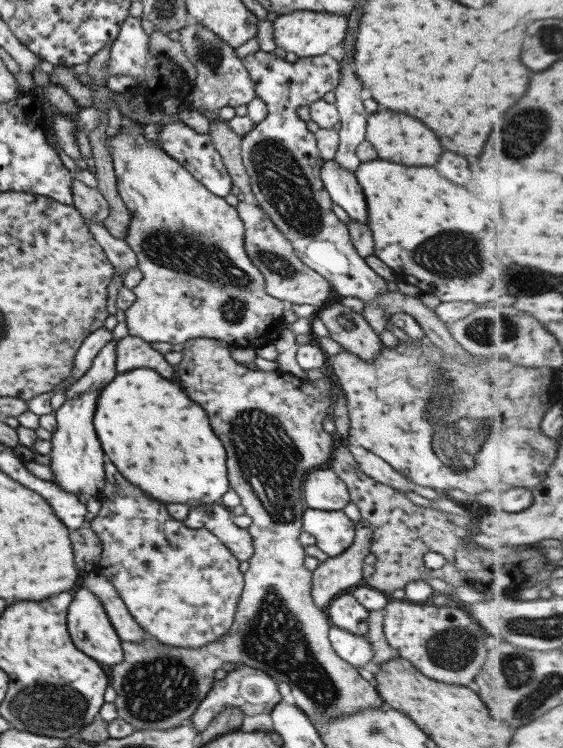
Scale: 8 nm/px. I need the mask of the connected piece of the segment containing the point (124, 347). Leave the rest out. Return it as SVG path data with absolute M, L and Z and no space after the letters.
M128 334L115 343L114 369L121 373L136 368L151 368L163 378L171 378L173 374L164 355L151 348L148 342Z

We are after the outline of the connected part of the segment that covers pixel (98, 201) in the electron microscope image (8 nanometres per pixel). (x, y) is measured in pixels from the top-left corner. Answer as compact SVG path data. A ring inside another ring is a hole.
M72 175L72 206L75 207L84 220L100 223L108 215L108 204L104 196L96 189L83 185Z

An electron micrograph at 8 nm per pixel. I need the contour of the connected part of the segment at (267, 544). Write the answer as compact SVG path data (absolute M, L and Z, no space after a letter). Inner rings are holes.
M196 338L185 341L181 350L181 362L177 364L177 380L181 384L181 388L185 390L185 394L189 396L189 400L193 400L197 406L201 406L207 414L207 420L213 428L213 434L223 442L223 448L227 452L227 478L229 486L237 494L241 506L245 508L244 514L251 519L251 524L245 530L252 540L253 554L247 560L249 567L247 571L243 572L243 586L239 598L236 603L235 614L233 615L233 622L229 625L229 630L214 643L207 643L197 648L177 648L167 646L166 644L158 643L153 637L151 640L142 640L136 643L121 642L122 659L121 662L114 664L111 667L111 686L116 692L114 698L114 705L117 711L117 716L128 722L136 731L148 729L165 729L179 726L185 719L188 719L203 697L209 692L213 685L213 672L217 668L221 668L225 662L233 662L233 664L243 664L250 666L254 669L262 670L263 673L274 679L276 682L286 682L290 686L291 696L293 696L294 706L301 712L305 713L307 718L315 726L318 731L319 727L328 721L329 717L338 717L341 715L352 715L358 713L361 709L377 708L380 705L381 698L378 696L376 689L371 687L367 680L363 679L351 663L345 662L337 653L332 649L328 639L328 628L330 623L324 610L320 609L313 600L309 592L311 591L311 571L304 567L305 552L304 547L299 543L299 532L302 531L301 516L305 509L304 503L301 498L301 488L304 478L312 470L317 469L317 466L325 464L325 462L333 458L332 449L336 445L335 437L330 433L323 431L321 424L325 418L331 418L333 398L334 377L331 368L325 365L321 368L323 372L322 378L314 381L304 381L298 379L296 376L282 373L280 370L275 371L261 371L257 368L250 370L243 365L233 361L229 357L230 346L220 340L210 338Z

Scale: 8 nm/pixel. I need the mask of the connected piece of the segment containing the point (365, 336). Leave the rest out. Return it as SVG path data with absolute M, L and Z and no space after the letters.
M339 301L320 307L316 315L328 330L329 337L358 359L372 361L383 347L362 313L352 311Z

